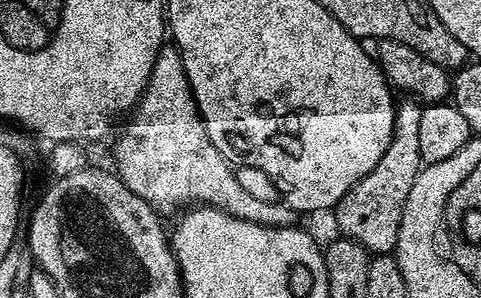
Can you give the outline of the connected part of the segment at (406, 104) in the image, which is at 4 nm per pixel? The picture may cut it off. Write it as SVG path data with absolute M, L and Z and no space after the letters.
M403 99L398 102L393 139L385 155L381 155L381 163L377 163L377 167L373 167L369 175L361 178L333 210L335 221L339 224L338 232L365 247L368 254L394 254L401 227L401 215L405 211L405 199L409 191L413 191L413 183L423 165L421 142L417 136L421 128L422 110L423 105L414 99Z

